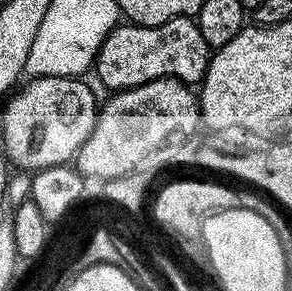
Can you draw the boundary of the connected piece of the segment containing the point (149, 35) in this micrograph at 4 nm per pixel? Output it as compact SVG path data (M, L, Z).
M175 18L161 26L138 26L135 24L118 24L106 36L106 40L102 44L102 48L98 52L96 61L94 63L94 74L100 77L100 82L104 86L109 86L109 91L119 92L122 90L129 90L135 86L141 86L147 82L153 82L159 78L179 78L181 82L189 84L199 84L204 81L204 73L208 70L208 59L210 57L210 48L206 44L206 40L202 40L202 32L198 28L198 24L192 18Z

